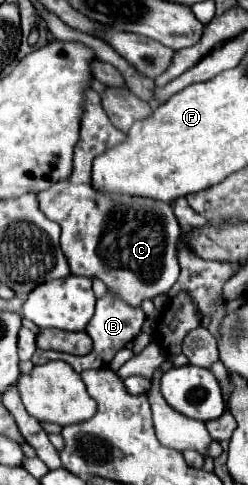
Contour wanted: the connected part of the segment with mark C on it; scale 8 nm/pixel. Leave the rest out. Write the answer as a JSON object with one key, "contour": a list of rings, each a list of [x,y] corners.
{"contour":[[[93,89],[85,91],[83,97],[83,115],[81,115],[81,135],[75,145],[75,157],[73,157],[73,171],[67,179],[61,179],[53,187],[39,191],[39,207],[41,211],[61,225],[61,251],[69,263],[69,269],[73,275],[83,277],[97,277],[107,285],[107,291],[115,297],[123,299],[131,307],[139,307],[143,299],[153,299],[157,295],[165,295],[171,285],[177,281],[179,267],[177,267],[177,245],[181,227],[173,215],[173,207],[167,203],[149,203],[149,199],[133,199],[123,195],[97,195],[89,187],[89,171],[91,163],[97,155],[101,155],[105,149],[121,143],[125,139],[125,133],[119,131],[113,123],[109,123],[103,107],[101,97]]]}

